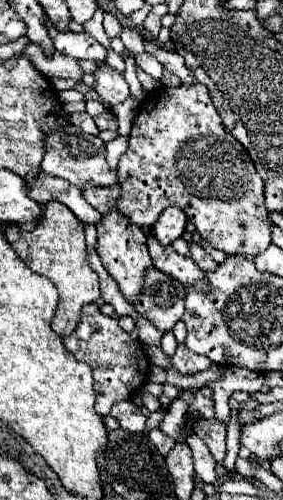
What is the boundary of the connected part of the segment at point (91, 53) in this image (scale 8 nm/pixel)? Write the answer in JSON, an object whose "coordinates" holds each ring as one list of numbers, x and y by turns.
{"coordinates":[[47,20,47,28,49,28,51,40,53,40,57,52,63,52,63,54,73,56,77,60,93,60,93,62,105,62,107,60,107,48,103,48,89,34,57,32,55,26,49,24,49,20]]}

